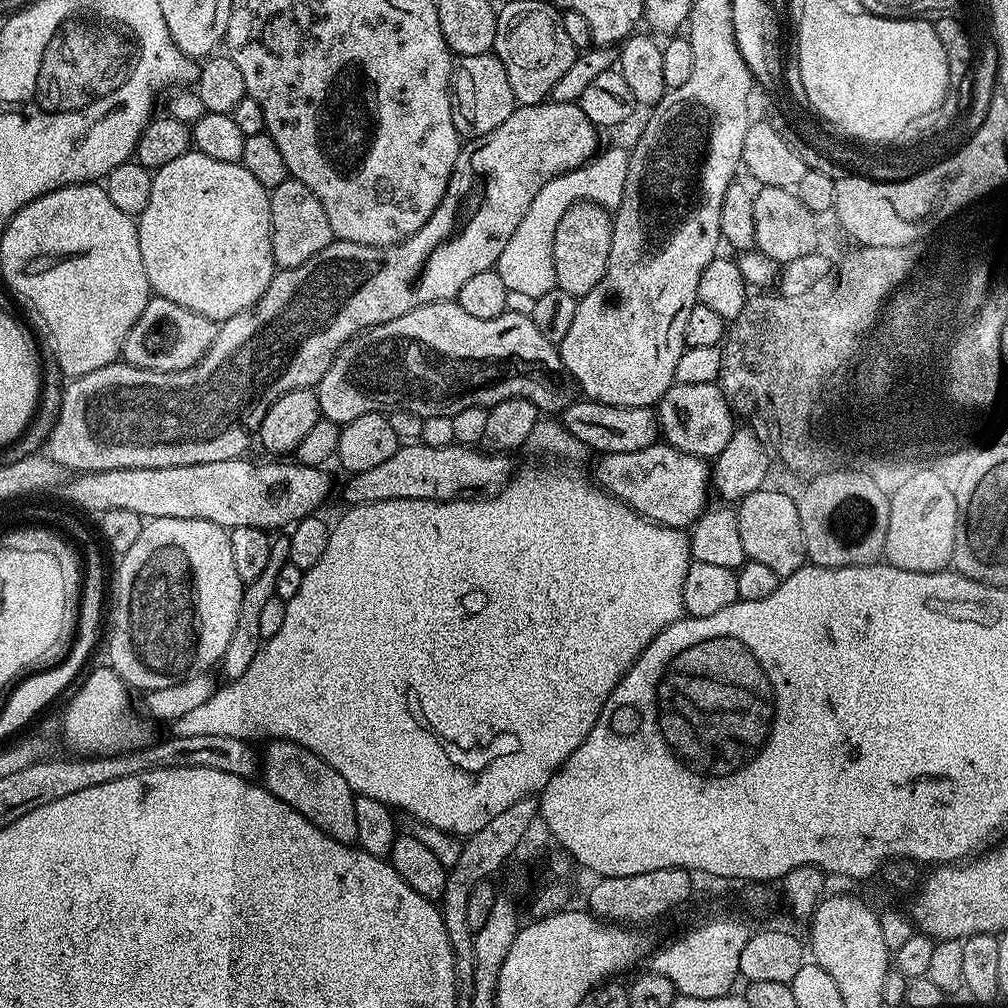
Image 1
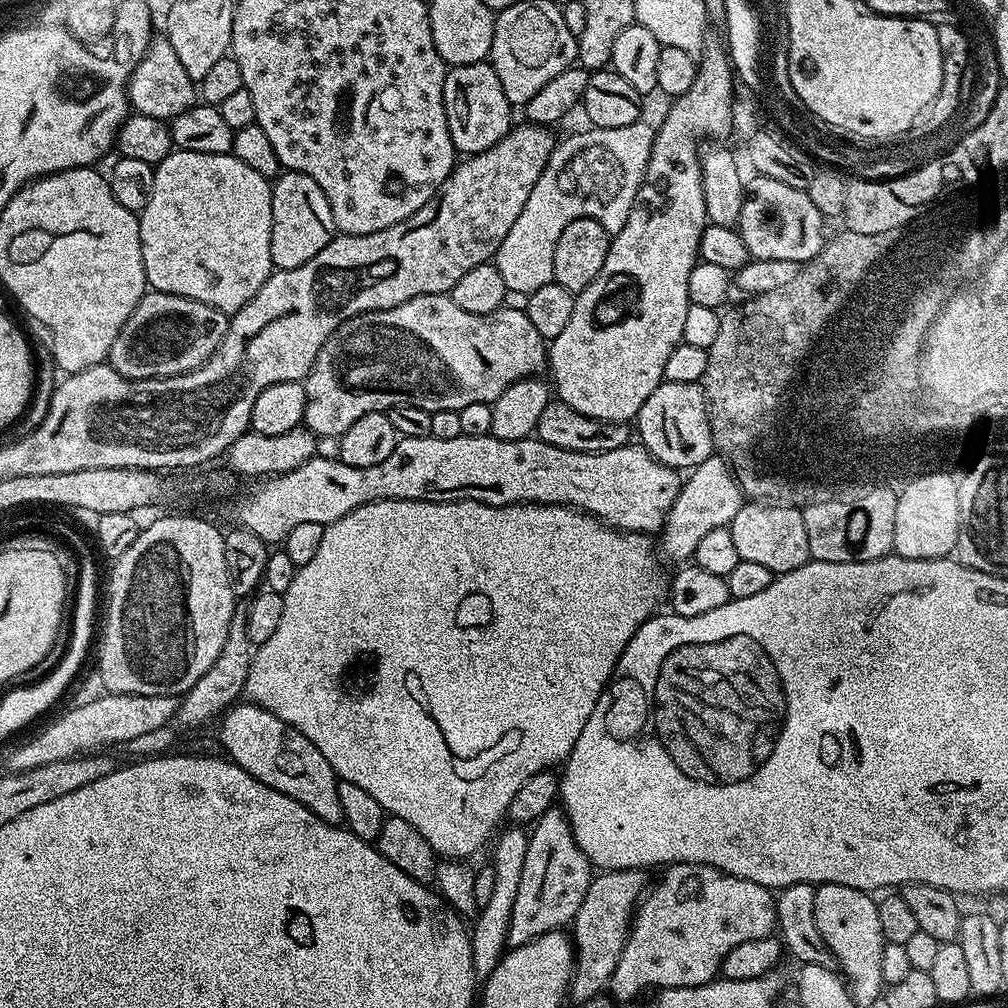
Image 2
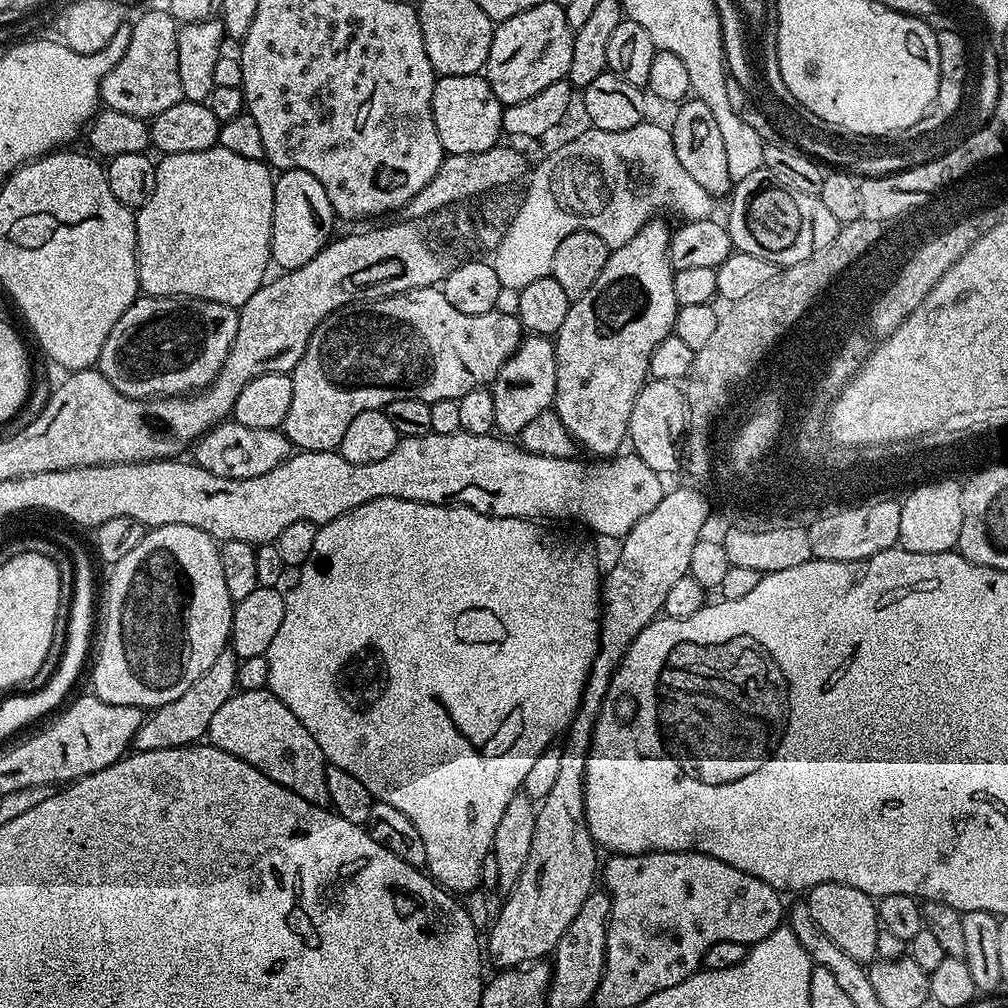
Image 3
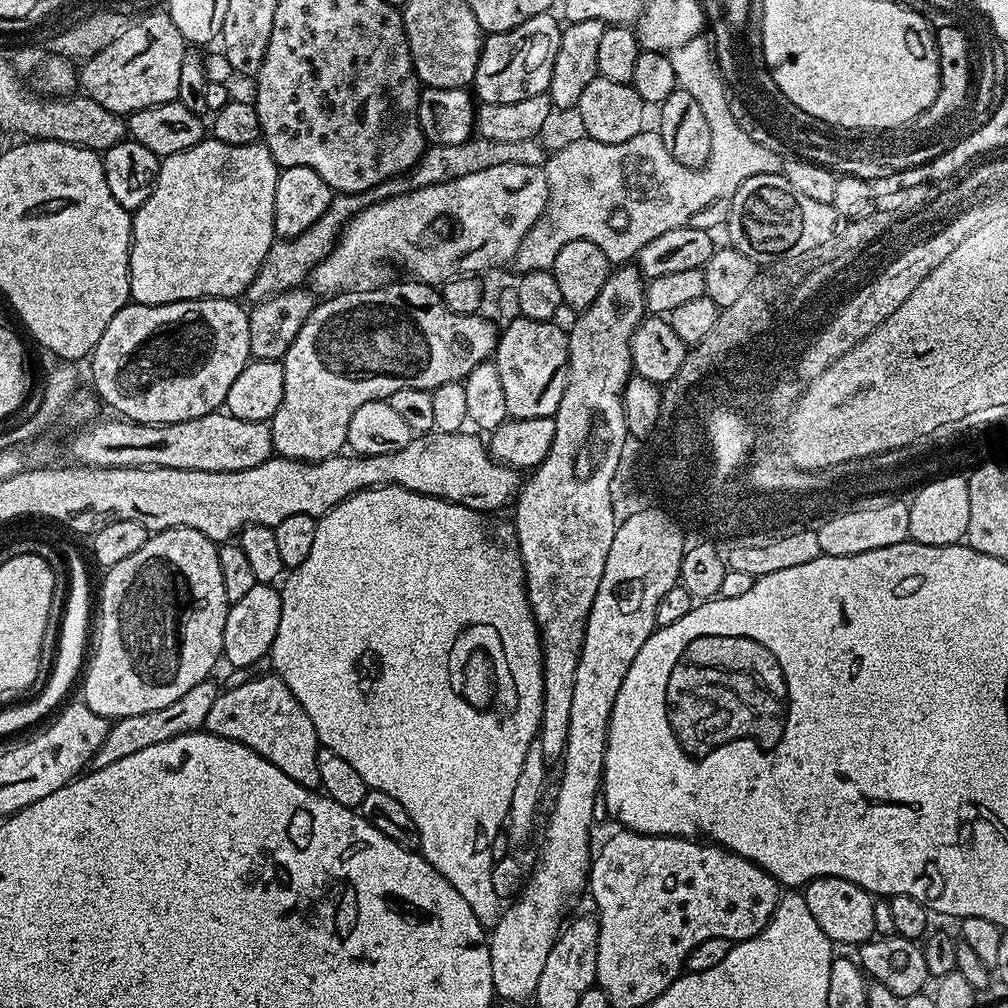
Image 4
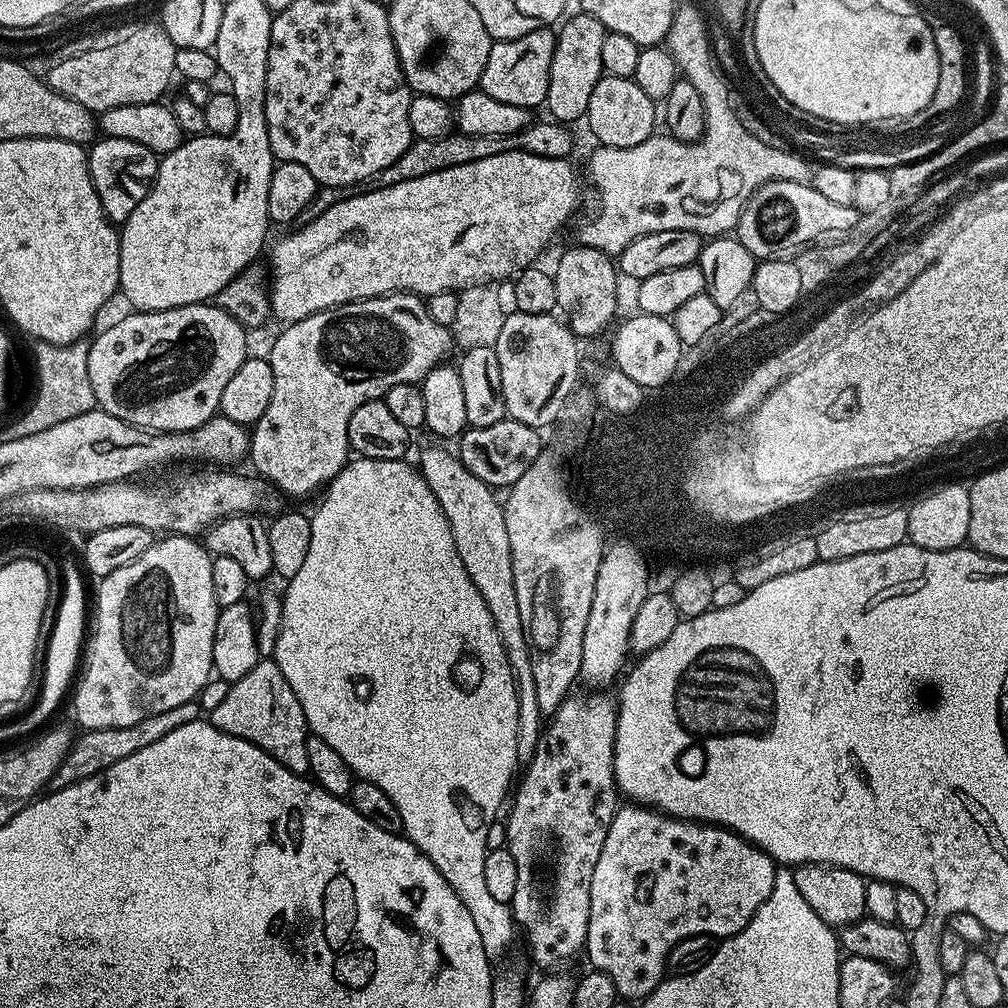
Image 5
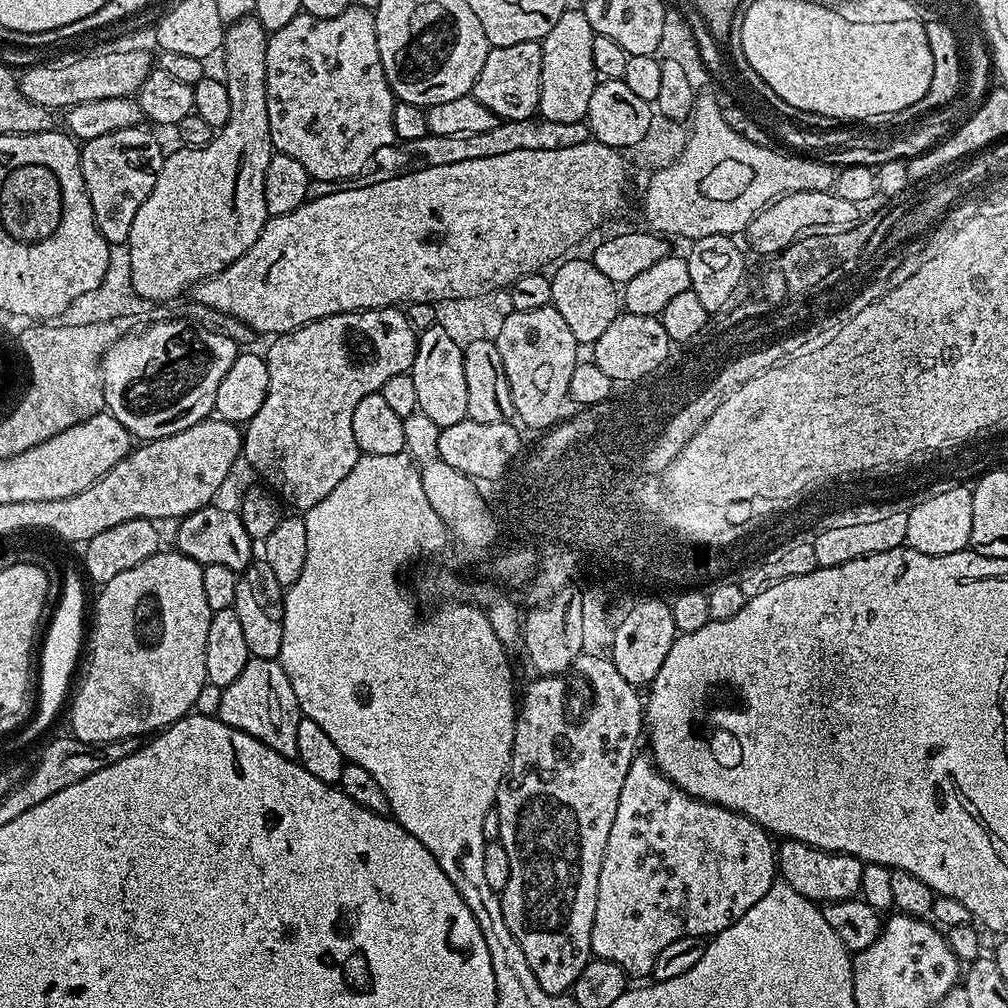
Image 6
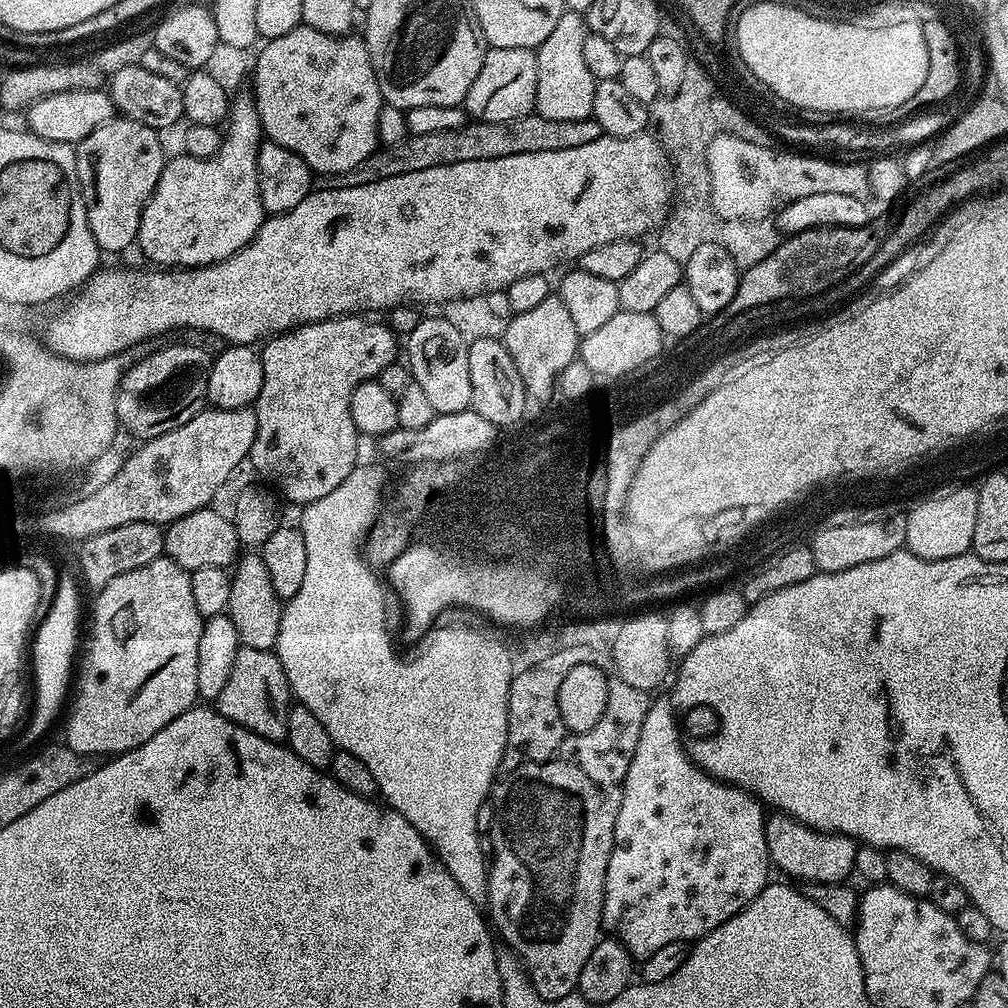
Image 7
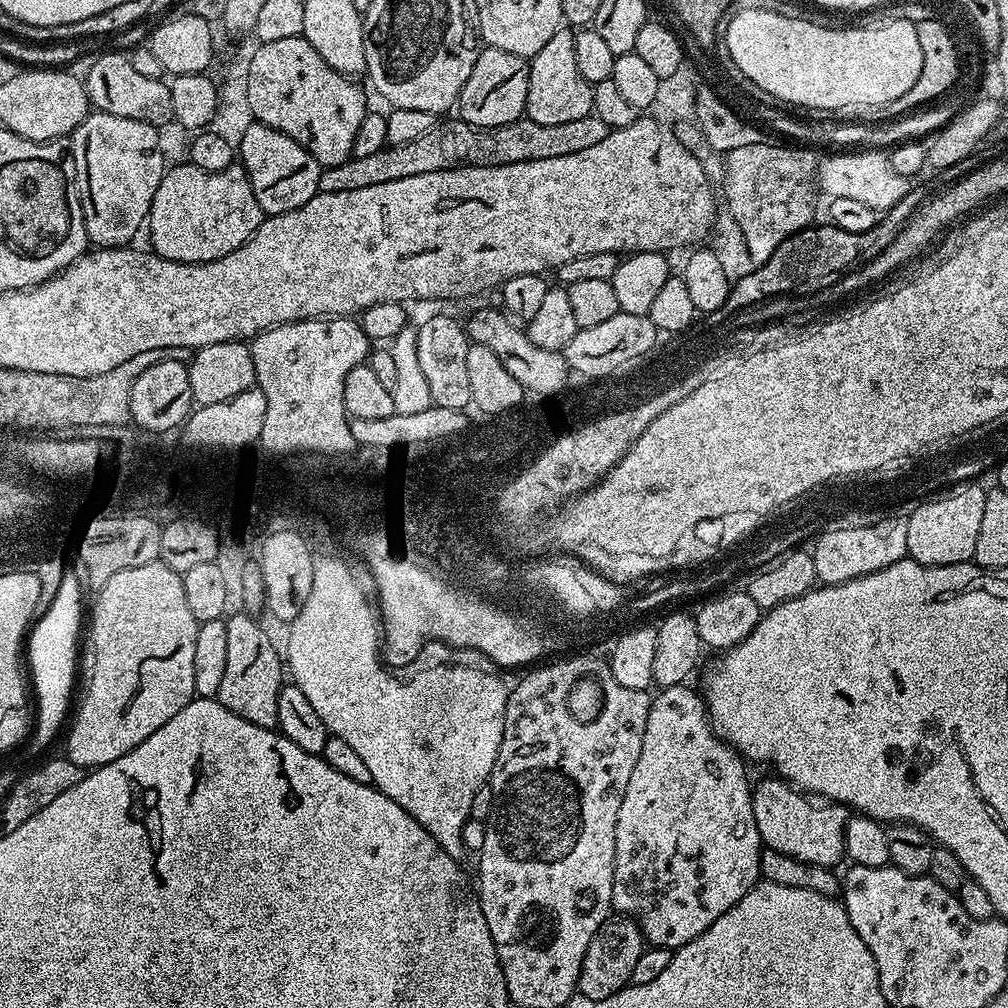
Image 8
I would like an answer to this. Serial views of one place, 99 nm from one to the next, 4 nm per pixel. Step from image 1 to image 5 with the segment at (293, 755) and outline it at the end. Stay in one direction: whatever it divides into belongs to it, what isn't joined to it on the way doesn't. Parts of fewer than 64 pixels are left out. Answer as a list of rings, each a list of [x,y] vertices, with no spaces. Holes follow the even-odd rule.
[[[260,659],[254,670],[246,674],[246,678],[231,681],[229,688],[232,689],[213,706],[210,723],[226,734],[234,734],[234,738],[256,744],[292,772],[307,773],[306,742],[310,735],[308,723],[302,714],[298,698],[294,698],[294,690],[290,690],[290,682],[286,682],[275,659]]]

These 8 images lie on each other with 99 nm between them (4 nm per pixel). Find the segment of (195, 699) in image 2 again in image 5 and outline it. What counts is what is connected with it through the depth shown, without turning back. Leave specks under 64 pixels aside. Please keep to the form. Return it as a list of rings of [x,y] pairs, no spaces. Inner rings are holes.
[[[199,703],[174,706],[174,710],[166,710],[154,714],[150,718],[142,718],[142,722],[134,722],[134,726],[122,726],[121,728],[103,728],[102,730],[84,730],[72,741],[66,758],[58,766],[58,770],[52,775],[51,787],[53,789],[65,788],[74,782],[82,782],[102,770],[106,766],[114,766],[114,762],[122,762],[122,758],[130,758],[138,750],[151,746],[170,734],[170,730],[178,730],[178,726],[186,726],[186,722],[194,722],[201,715]]]

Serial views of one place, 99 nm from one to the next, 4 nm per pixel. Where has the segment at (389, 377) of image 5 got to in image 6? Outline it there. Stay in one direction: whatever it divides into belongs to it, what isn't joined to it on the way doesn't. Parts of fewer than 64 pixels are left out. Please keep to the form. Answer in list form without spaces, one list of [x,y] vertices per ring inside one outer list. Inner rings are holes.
[[[393,306],[390,308],[371,308],[365,312],[355,313],[352,328],[348,325],[350,320],[349,313],[339,312],[333,316],[327,316],[321,320],[310,322],[306,326],[296,328],[292,332],[286,332],[275,337],[276,340],[269,346],[268,352],[266,351],[266,359],[268,361],[268,369],[270,370],[270,390],[266,390],[266,398],[269,402],[275,400],[288,400],[288,408],[272,408],[269,407],[263,413],[262,420],[268,424],[260,424],[261,422],[252,422],[243,429],[242,432],[242,456],[250,462],[250,465],[256,471],[257,477],[272,492],[280,498],[281,501],[289,509],[292,510],[307,510],[318,506],[318,502],[322,502],[322,498],[326,498],[326,494],[330,494],[330,490],[334,490],[334,486],[338,486],[338,482],[342,482],[342,478],[346,478],[346,474],[350,474],[350,470],[354,470],[354,466],[362,455],[358,442],[354,442],[354,406],[358,406],[358,402],[362,402],[362,398],[366,398],[370,394],[379,392],[382,386],[386,386],[389,378],[394,378],[394,374],[402,374],[403,372],[411,373],[412,363],[416,357],[416,341],[418,333],[416,329],[410,326],[407,315],[399,307]]]

